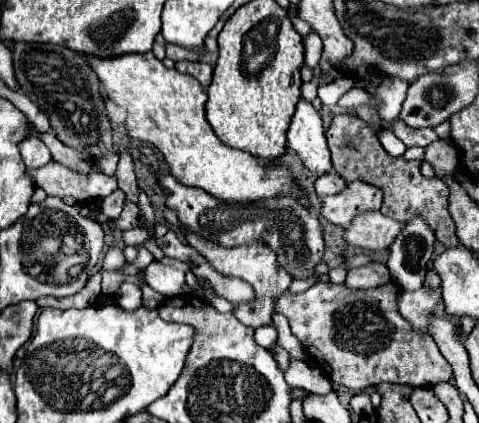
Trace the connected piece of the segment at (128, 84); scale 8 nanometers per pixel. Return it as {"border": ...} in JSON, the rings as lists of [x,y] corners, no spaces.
{"border":[[[152,52],[114,58],[84,54],[84,58],[88,58],[88,64],[100,78],[106,96],[126,108],[128,134],[162,150],[172,176],[178,178],[180,184],[198,186],[226,202],[252,202],[274,196],[300,198],[300,190],[294,188],[284,166],[268,166],[252,154],[230,148],[218,140],[204,116],[208,96],[190,74],[182,74],[176,68],[166,68]]]}

